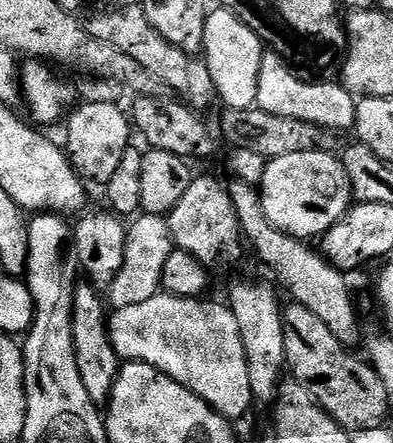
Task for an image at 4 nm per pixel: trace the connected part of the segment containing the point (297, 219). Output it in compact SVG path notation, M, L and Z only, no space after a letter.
M317 151L270 158L265 167L261 196L269 223L300 239L322 238L353 204L351 184L342 160L335 153Z

